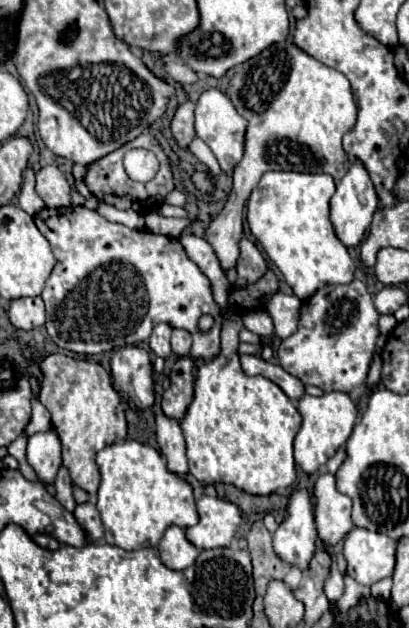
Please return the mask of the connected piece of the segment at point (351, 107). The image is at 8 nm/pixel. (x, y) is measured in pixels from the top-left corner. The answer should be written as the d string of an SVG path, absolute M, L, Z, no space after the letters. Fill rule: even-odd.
M290 41L276 43L256 55L256 59L234 67L228 97L236 111L248 121L248 127L244 157L234 167L232 175L232 199L226 201L216 221L210 221L206 227L206 239L218 255L222 269L236 265L240 255L238 239L243 236L244 207L260 177L276 169L328 173L336 181L342 179L348 171L348 155L342 149L342 137L356 123L356 103L346 75L312 59ZM212 233L216 233L216 239Z

